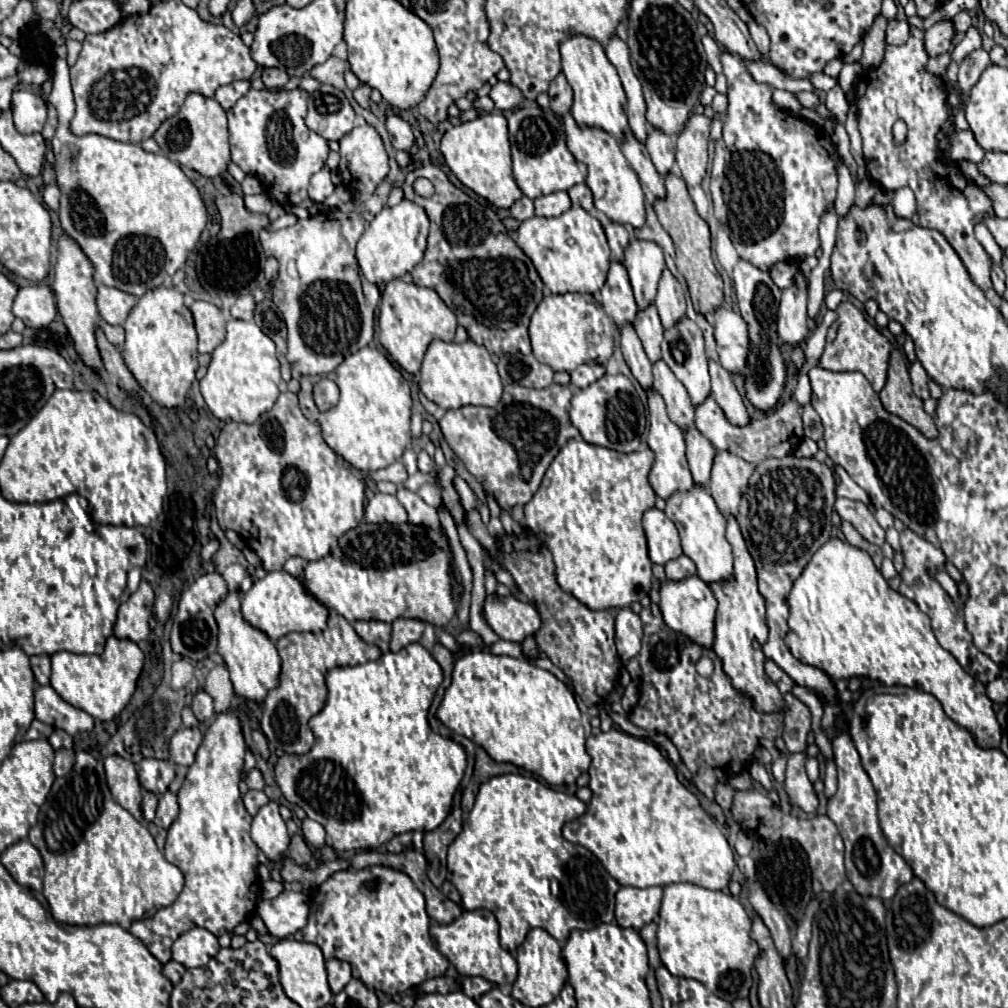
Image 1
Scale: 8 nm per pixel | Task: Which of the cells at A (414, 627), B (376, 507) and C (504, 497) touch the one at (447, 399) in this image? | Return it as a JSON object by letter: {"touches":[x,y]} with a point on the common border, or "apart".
{"A":"apart","B":"apart","C":{"touches":[479,405]}}

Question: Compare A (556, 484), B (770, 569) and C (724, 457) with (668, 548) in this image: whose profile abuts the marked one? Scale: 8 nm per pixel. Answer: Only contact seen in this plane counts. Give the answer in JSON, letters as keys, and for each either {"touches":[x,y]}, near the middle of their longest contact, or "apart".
{"A":{"touches":[645,535]},"B":"apart","C":"apart"}

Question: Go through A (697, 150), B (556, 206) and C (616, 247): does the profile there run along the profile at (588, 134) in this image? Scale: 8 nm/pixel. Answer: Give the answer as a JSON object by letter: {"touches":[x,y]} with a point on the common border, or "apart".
{"A":"apart","B":"apart","C":{"touches":[613,221]}}

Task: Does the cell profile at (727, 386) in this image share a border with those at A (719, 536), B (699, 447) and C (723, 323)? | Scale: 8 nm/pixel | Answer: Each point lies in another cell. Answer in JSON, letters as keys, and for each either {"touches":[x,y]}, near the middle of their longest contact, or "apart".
{"A":"apart","B":"apart","C":{"touches":[726,370]}}

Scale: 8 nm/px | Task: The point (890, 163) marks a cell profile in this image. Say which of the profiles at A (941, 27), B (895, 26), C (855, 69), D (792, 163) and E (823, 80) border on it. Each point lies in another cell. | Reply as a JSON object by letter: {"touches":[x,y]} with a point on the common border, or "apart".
{"A":{"touches":[923,45]},"B":{"touches":[903,43]},"C":{"touches":[858,80]},"D":"apart","E":"apart"}

